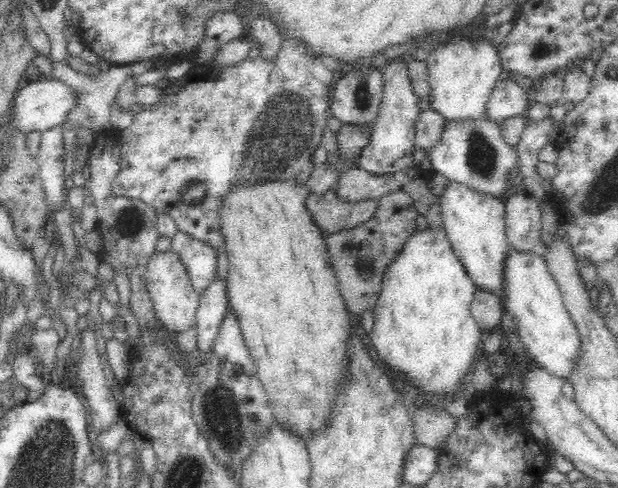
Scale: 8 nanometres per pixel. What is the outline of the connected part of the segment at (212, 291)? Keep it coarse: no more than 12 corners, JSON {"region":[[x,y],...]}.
{"region":[[227,277],[199,294],[197,346],[212,349],[228,314]]}

